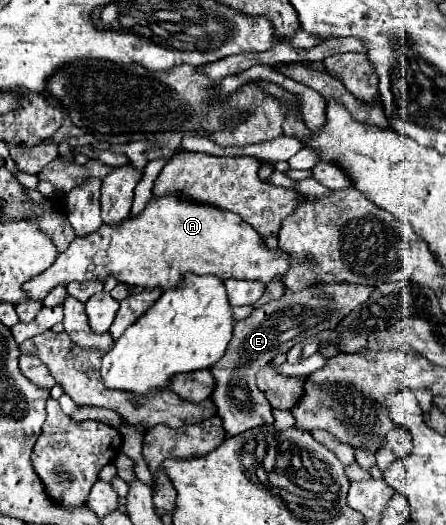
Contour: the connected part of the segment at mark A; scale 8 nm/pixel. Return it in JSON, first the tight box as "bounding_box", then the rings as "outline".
{"bounding_box":[26,194,288,300],"outline":[[[166,194],[166,196],[152,196],[144,210],[138,216],[128,216],[122,220],[122,224],[102,224],[96,232],[86,236],[76,236],[68,250],[56,258],[56,262],[38,278],[32,278],[26,282],[26,294],[30,294],[32,300],[44,300],[46,294],[62,284],[62,282],[86,282],[86,280],[104,280],[108,274],[116,276],[118,282],[142,286],[146,290],[152,290],[160,286],[162,290],[168,290],[170,286],[176,286],[182,280],[182,274],[194,272],[194,274],[216,274],[220,280],[226,278],[246,278],[246,280],[260,280],[262,284],[268,284],[274,276],[284,278],[284,272],[288,268],[288,258],[282,254],[282,250],[270,252],[254,232],[250,224],[246,224],[238,214],[230,210],[222,210],[212,204],[192,202],[188,198],[180,198],[178,194]]]}

